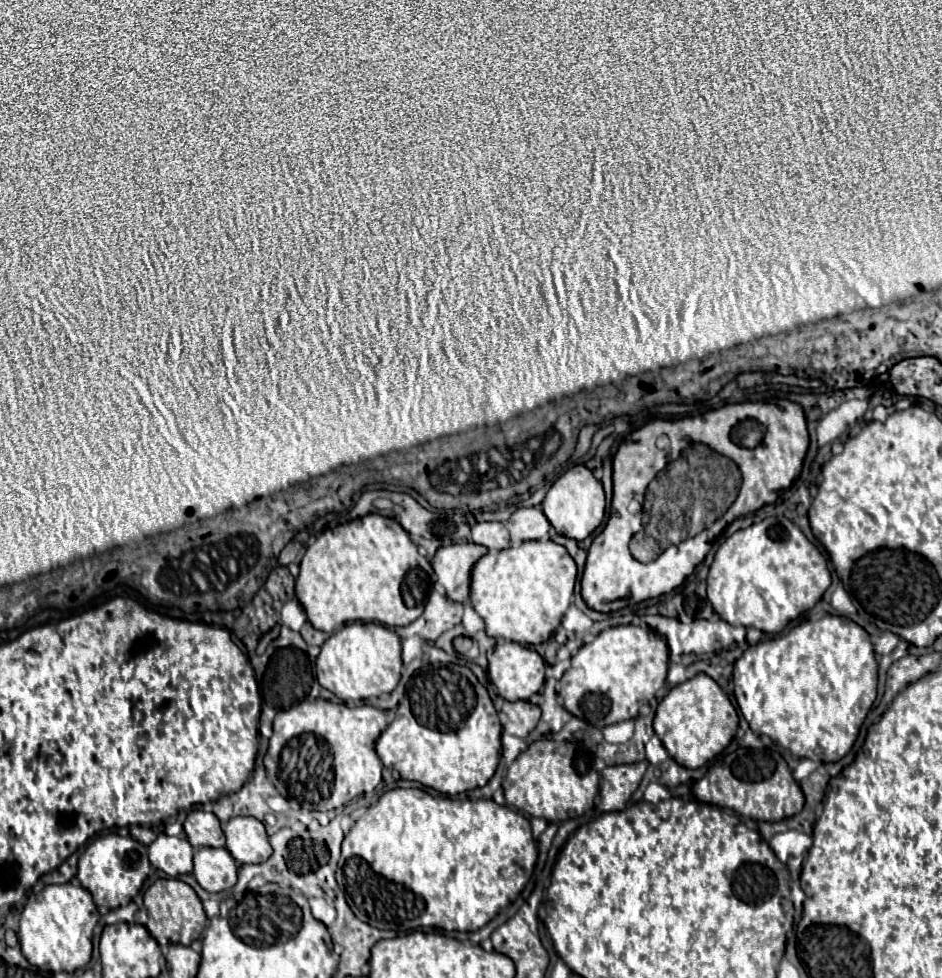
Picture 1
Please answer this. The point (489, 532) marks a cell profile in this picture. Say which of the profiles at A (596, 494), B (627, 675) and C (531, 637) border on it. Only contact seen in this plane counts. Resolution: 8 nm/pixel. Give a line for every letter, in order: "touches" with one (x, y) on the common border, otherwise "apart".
A: apart
B: apart
C: touches (497, 550)

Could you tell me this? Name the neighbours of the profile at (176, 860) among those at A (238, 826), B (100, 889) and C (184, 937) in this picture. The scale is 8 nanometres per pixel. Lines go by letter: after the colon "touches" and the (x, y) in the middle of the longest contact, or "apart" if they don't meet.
A: apart
B: touches (148, 858)
C: touches (170, 877)

